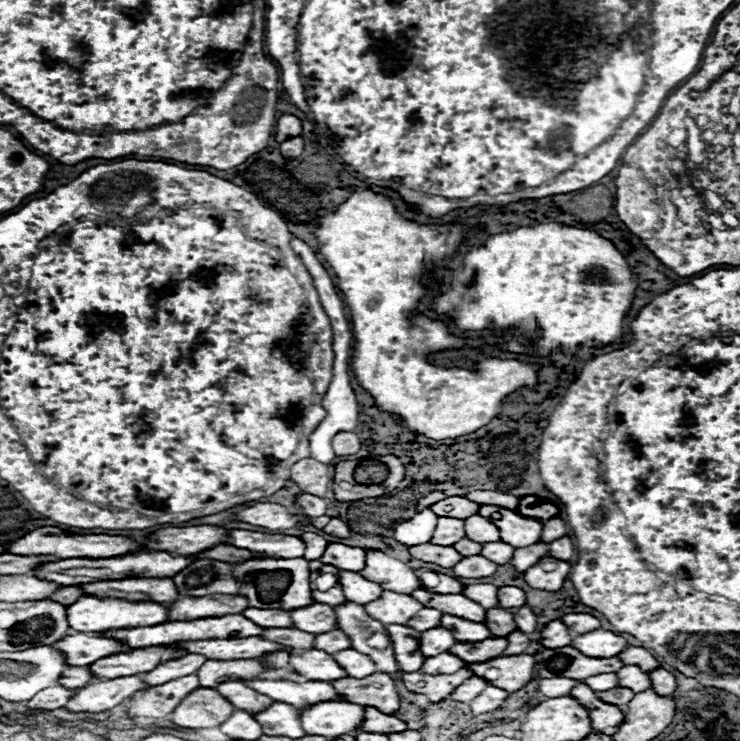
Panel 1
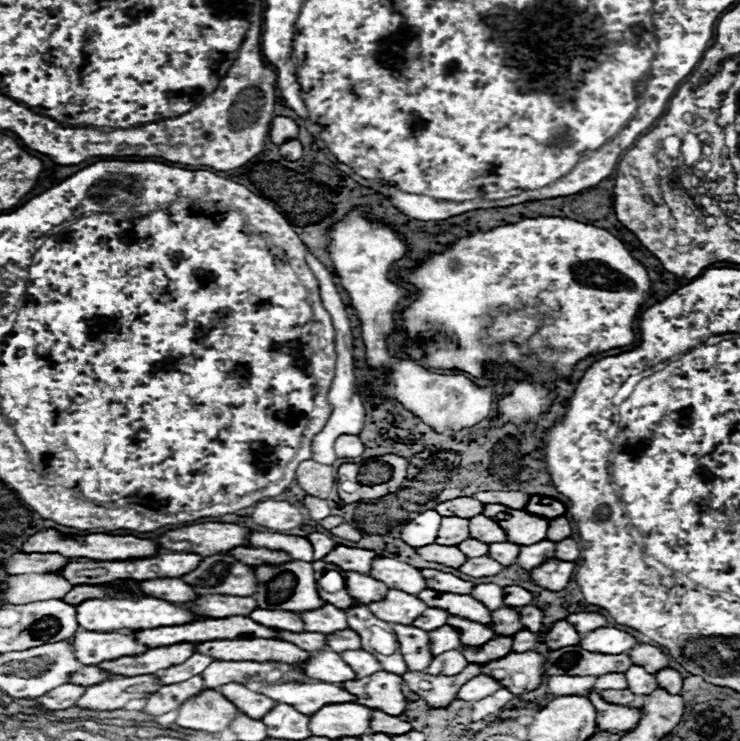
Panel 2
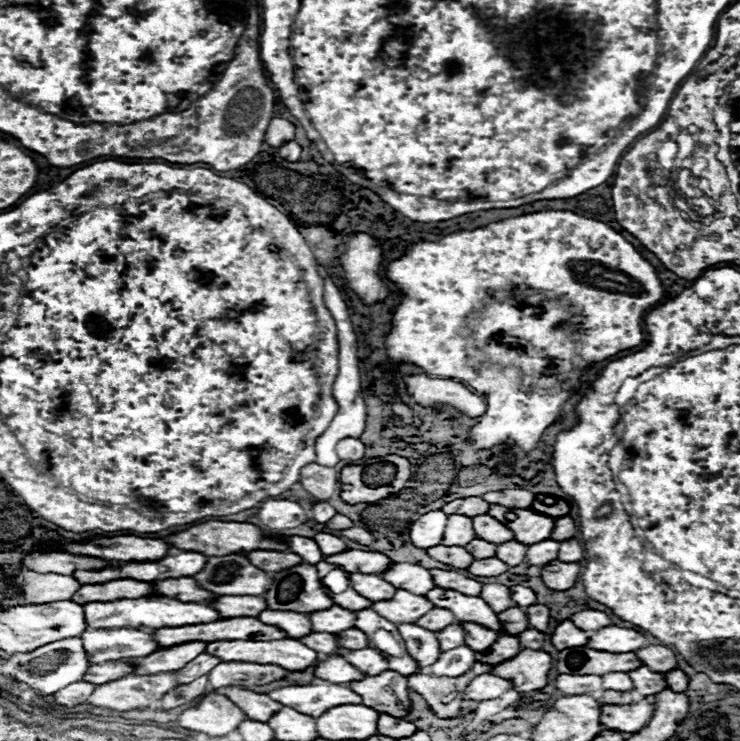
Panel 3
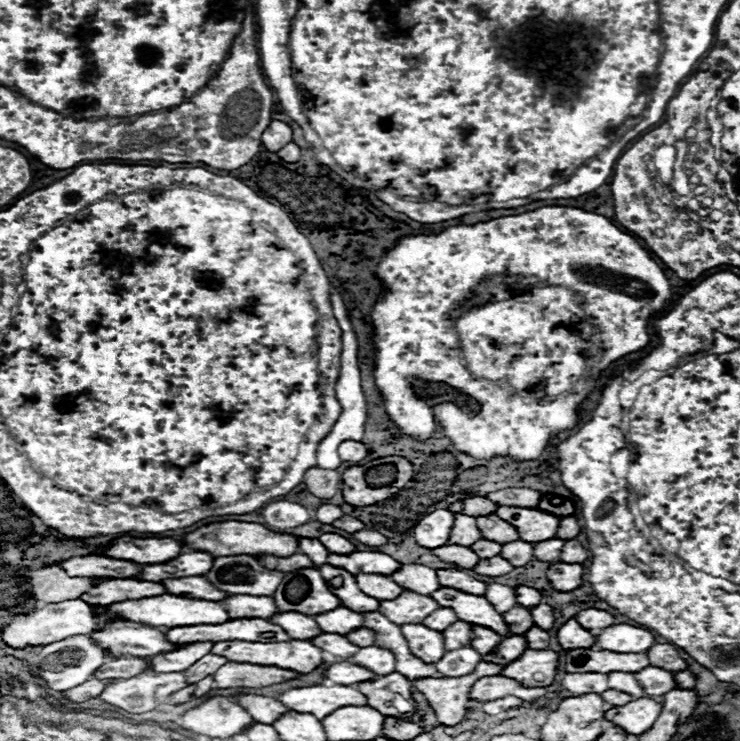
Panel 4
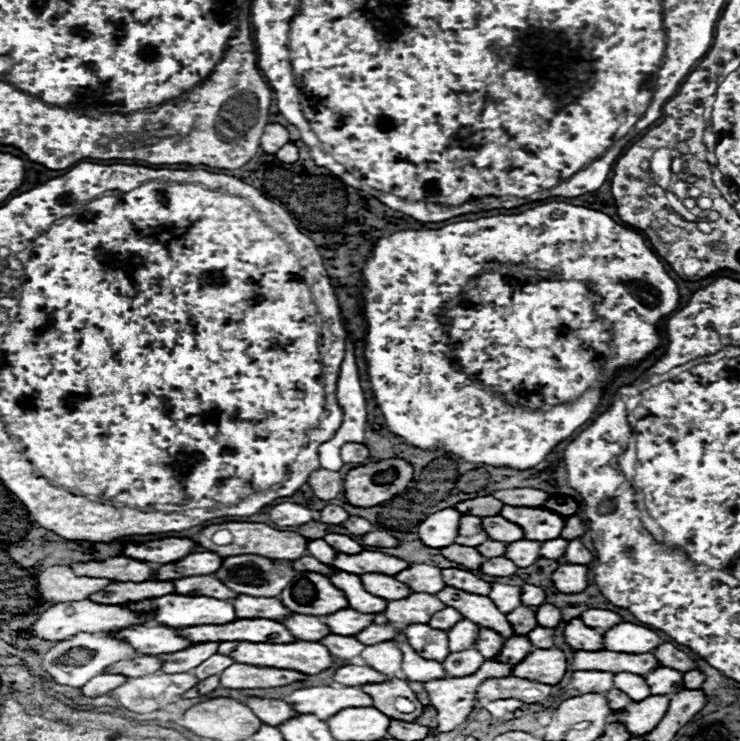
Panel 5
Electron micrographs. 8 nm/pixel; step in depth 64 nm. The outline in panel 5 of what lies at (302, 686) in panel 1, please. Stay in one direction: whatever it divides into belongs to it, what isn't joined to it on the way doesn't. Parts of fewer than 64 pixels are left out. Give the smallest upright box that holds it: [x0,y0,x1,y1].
[286,686,372,720]

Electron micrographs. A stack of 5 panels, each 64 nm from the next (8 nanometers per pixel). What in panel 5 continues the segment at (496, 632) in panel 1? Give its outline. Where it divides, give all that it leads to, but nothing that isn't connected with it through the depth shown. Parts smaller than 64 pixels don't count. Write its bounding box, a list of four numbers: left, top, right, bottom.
[508,606,538,634]

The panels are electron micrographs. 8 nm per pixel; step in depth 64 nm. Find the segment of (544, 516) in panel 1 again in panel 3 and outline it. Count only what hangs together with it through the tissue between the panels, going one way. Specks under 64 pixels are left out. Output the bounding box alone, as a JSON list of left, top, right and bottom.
[532,496,570,518]

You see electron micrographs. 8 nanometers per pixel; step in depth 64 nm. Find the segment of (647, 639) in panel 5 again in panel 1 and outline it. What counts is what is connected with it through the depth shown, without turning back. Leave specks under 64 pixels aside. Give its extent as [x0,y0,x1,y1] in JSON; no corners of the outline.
[572,630,628,656]

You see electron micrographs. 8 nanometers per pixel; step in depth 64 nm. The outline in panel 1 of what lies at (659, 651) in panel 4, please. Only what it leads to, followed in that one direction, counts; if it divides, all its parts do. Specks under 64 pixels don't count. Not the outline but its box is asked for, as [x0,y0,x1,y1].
[620,646,660,672]

